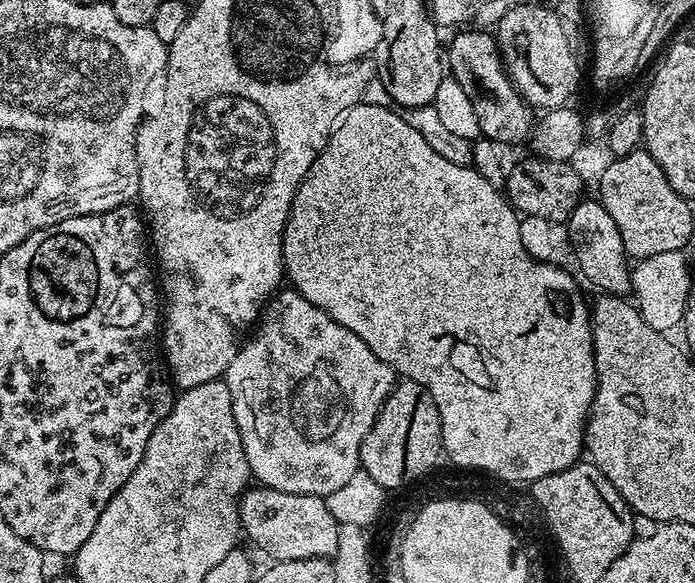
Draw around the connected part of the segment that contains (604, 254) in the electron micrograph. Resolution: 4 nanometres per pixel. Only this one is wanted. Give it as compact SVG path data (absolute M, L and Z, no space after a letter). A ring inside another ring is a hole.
M581 199L566 221L568 240L576 251L576 264L580 267L579 275L584 275L594 287L600 288L596 290L601 293L627 297L632 290L632 268L630 257L622 246L622 234L618 234L618 226L614 226L610 210L606 210L606 206L599 199L588 199Z

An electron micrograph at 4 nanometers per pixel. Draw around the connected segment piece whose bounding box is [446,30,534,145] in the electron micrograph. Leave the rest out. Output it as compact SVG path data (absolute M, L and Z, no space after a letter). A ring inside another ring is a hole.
M460 30L456 34L452 45L449 48L447 45L446 64L452 77L461 83L467 97L473 102L480 136L497 140L498 143L515 145L527 141L530 136L528 119L534 115L534 112L520 97L520 93L512 87L505 65L497 55L495 35L488 30Z

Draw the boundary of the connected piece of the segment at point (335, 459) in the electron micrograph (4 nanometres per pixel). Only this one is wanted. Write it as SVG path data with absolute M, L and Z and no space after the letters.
M280 290L265 303L264 310L260 314L254 331L245 339L240 346L240 353L230 362L228 371L222 379L230 388L230 397L233 398L234 418L237 419L238 430L241 432L242 449L246 452L246 460L249 462L251 475L259 481L263 487L282 490L286 494L310 494L311 496L323 496L327 498L332 492L341 490L346 482L358 471L360 466L360 447L366 438L366 434L374 426L374 422L380 413L380 407L386 402L392 389L398 383L398 373L389 364L382 362L358 334L346 330L346 326L338 326L326 310L318 310L314 302L306 302L302 294L295 290Z

